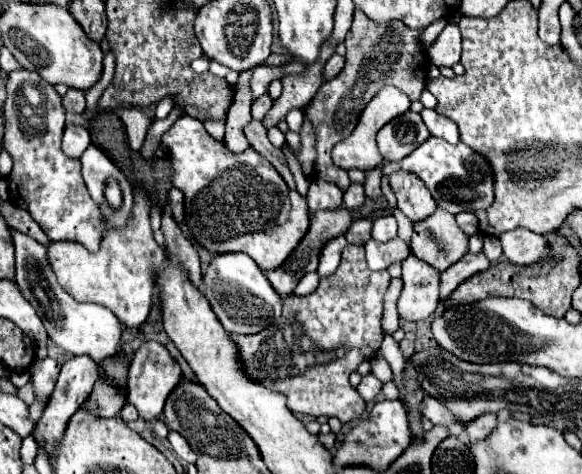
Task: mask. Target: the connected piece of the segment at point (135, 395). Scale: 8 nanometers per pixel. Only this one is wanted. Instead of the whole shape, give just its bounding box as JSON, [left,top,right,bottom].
[128,340,182,420]

